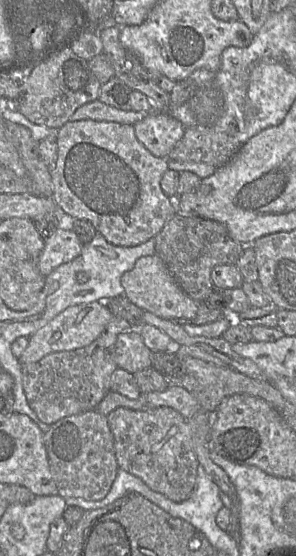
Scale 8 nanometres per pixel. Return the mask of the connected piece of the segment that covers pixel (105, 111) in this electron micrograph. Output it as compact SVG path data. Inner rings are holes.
M99 99L80 106L72 114L69 121L97 120L113 121L121 124L134 125L151 112L125 111L101 102Z

